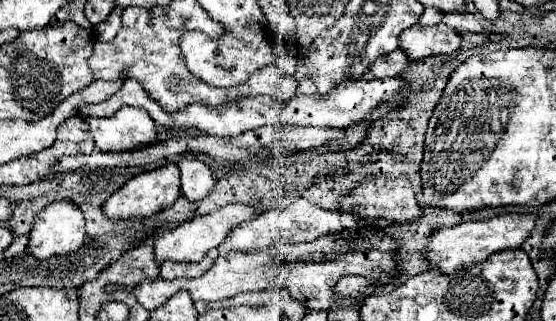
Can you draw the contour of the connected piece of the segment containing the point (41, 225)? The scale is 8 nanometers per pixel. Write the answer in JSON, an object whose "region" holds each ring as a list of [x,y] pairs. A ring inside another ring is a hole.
{"region":[[[68,200],[52,202],[42,212],[30,230],[26,254],[34,258],[68,256],[76,252],[84,242],[84,216],[78,206]]]}

